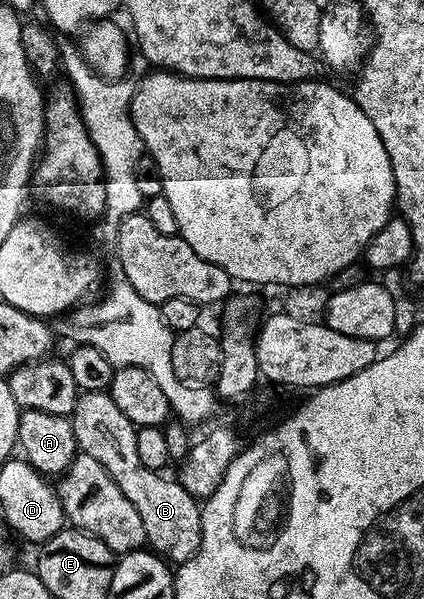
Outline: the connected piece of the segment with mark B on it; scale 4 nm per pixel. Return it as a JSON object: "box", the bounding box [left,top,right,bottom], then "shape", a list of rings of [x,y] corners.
{"box":[71,391,201,564],"shape":[[[106,391],[78,393],[77,403],[71,415],[75,428],[78,451],[107,468],[107,476],[119,484],[119,492],[135,504],[139,520],[143,520],[145,541],[162,558],[173,564],[183,564],[197,554],[201,543],[201,506],[177,481],[176,477],[161,478],[158,471],[146,468],[139,461],[135,444],[137,427],[119,412],[115,400]]]}

